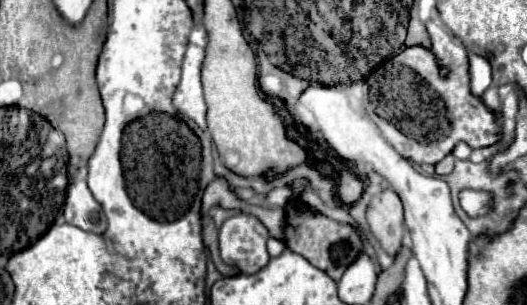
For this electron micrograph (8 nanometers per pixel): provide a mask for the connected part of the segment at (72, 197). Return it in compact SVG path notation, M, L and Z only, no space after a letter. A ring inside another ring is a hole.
M75 179L67 189L65 209L63 209L65 221L93 233L103 233L107 227L105 215L101 211L101 205L91 195L85 179Z

